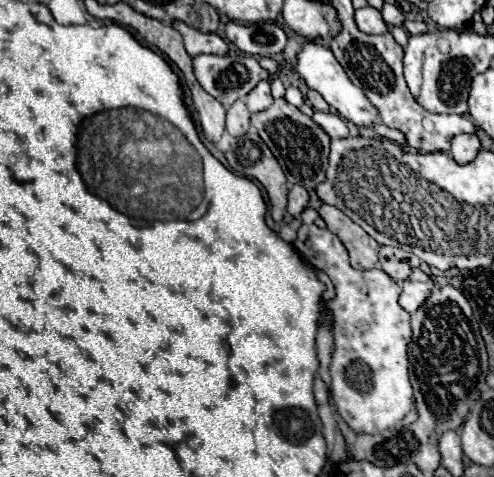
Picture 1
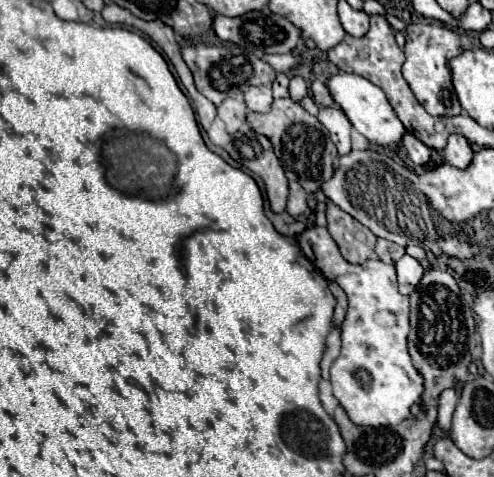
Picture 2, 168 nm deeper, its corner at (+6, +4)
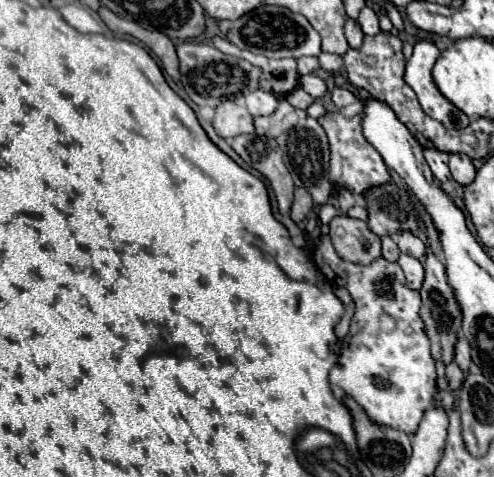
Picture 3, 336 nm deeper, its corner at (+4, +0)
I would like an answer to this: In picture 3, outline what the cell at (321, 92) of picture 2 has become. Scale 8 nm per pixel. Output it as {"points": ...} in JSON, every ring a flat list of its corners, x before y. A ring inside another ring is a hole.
{"points":[[336,86,336,88,330,92,330,100,334,102,336,108,344,108,344,106,352,104,352,102,356,100,356,96,354,96,350,90,346,90,346,88,338,88,338,86]]}

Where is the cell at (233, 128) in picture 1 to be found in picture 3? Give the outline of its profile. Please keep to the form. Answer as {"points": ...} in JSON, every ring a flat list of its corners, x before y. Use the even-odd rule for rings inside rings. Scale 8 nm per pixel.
{"points":[[222,100,222,104,216,106,214,114,214,130,222,138,234,138,240,134,254,134,254,118,250,112,232,100]]}

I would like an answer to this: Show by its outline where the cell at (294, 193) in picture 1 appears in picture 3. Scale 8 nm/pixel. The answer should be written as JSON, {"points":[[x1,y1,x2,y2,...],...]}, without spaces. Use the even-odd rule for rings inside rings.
{"points":[[296,188,290,218,292,218,296,224,300,224,310,210,312,210,312,198,310,198,310,194,306,192,306,188]]}

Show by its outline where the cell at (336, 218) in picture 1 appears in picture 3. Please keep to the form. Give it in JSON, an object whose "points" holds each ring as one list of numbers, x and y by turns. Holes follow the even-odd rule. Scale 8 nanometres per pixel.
{"points":[[336,216,330,222,330,240,342,260,370,264,382,256,380,238,368,230,368,224,350,216]]}

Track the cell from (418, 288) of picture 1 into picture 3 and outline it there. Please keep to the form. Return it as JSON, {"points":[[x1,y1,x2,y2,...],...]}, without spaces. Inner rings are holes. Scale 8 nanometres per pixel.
{"points":[[400,254,398,264,402,266,402,270,404,270,404,274,406,274,406,284,408,284,408,288,420,290,420,286,422,286,422,282,424,282,424,268,422,268,420,260,416,260,416,258,408,256,408,254]]}

